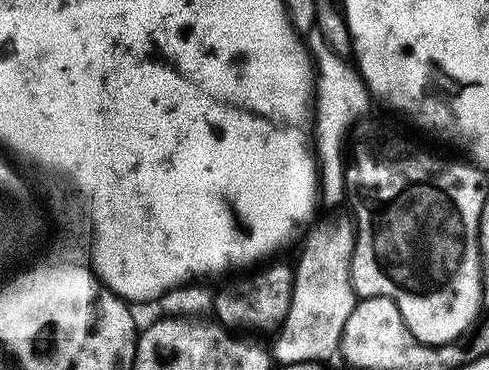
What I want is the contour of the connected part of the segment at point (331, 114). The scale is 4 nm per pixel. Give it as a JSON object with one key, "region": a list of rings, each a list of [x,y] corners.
{"region":[[[317,27],[309,29],[305,42],[315,70],[313,145],[318,162],[319,193],[321,203],[328,209],[335,209],[345,199],[345,159],[341,157],[343,137],[351,125],[364,115],[371,102],[371,94],[360,72],[350,62],[345,63],[345,59],[325,43]]]}

